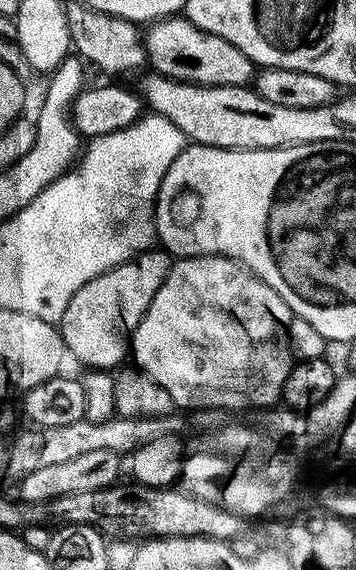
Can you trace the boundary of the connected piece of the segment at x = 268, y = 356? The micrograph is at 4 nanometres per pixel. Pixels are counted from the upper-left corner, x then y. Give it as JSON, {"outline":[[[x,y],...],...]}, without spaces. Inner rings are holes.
{"outline":[[[201,254],[195,258],[180,258],[171,265],[164,284],[160,284],[156,296],[152,296],[152,304],[148,304],[140,324],[134,329],[132,362],[134,358],[133,365],[152,380],[156,380],[156,384],[160,384],[160,388],[164,388],[164,392],[172,396],[175,407],[182,409],[183,406],[184,409],[190,410],[189,412],[199,410],[233,412],[233,410],[250,410],[253,406],[270,408],[281,399],[284,380],[288,380],[288,372],[292,365],[288,336],[291,317],[288,304],[284,304],[284,300],[280,300],[280,296],[276,296],[276,292],[272,292],[272,288],[268,288],[264,280],[257,278],[248,267],[240,265],[235,258],[226,258],[222,254]]]}

